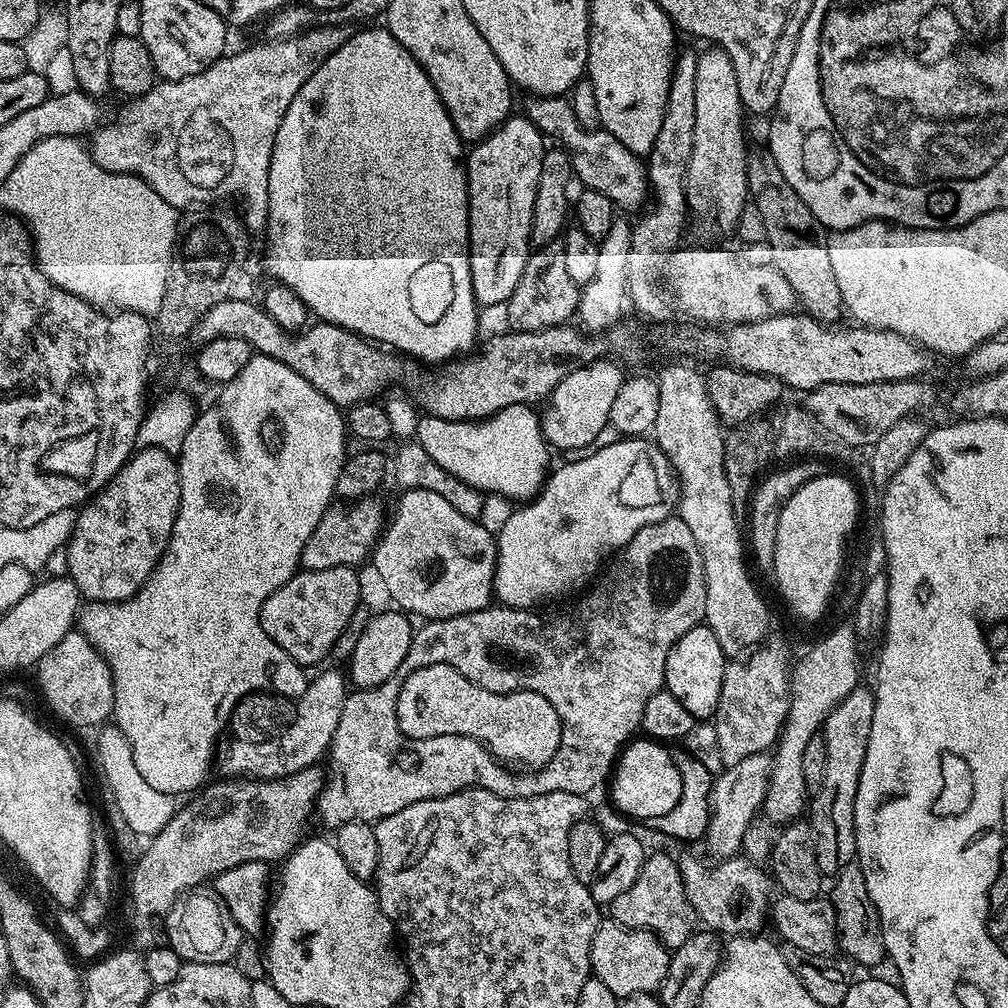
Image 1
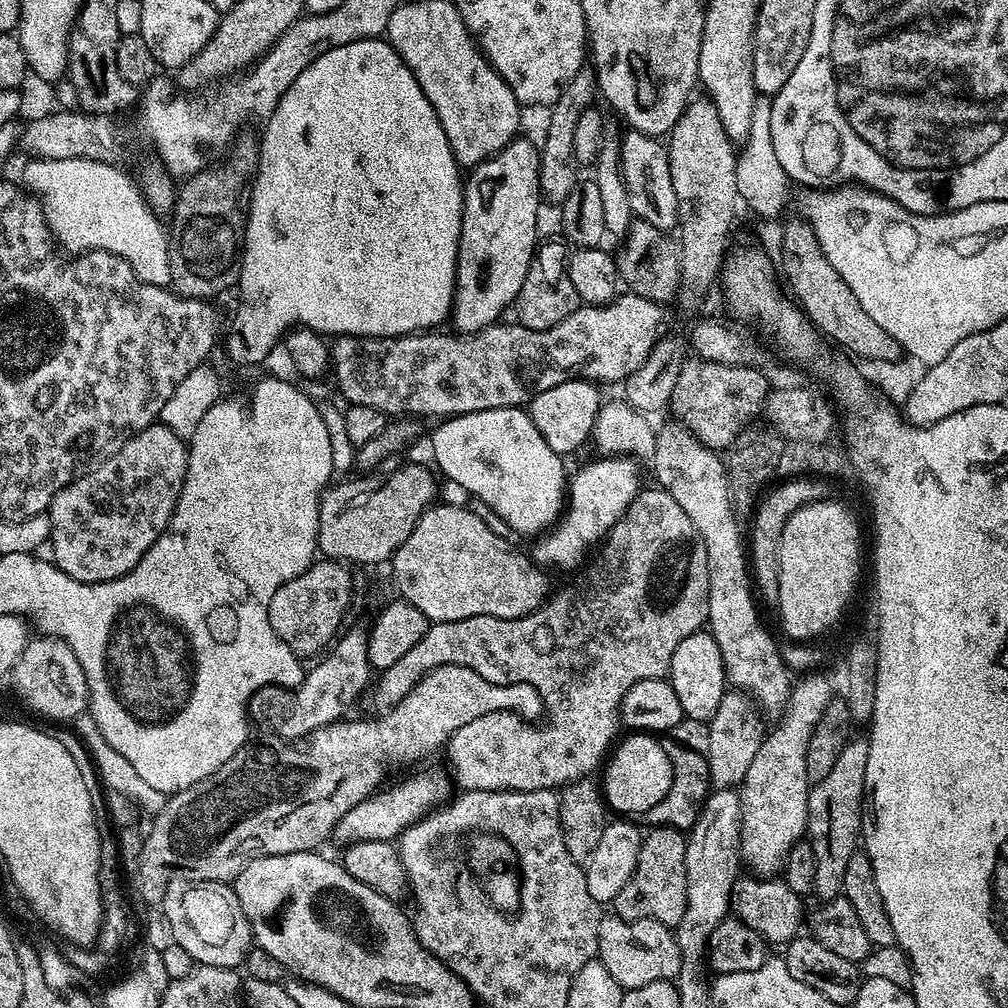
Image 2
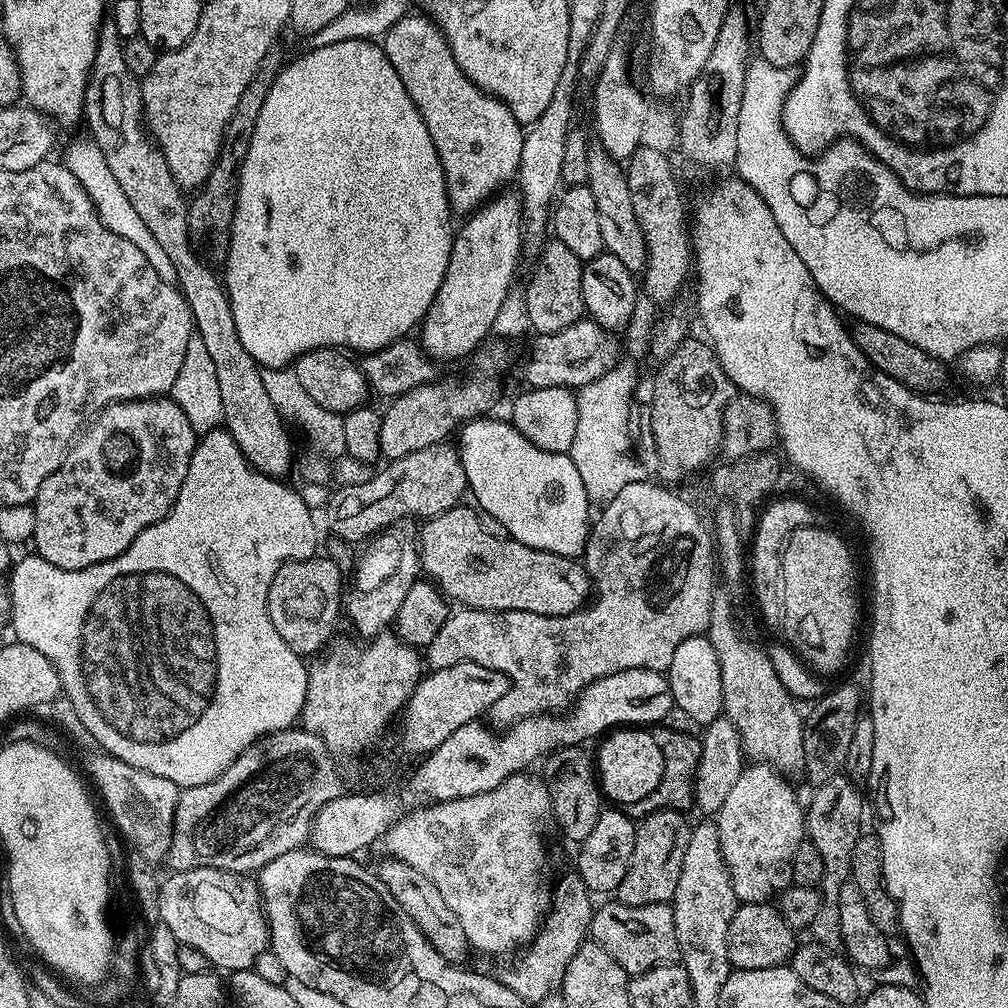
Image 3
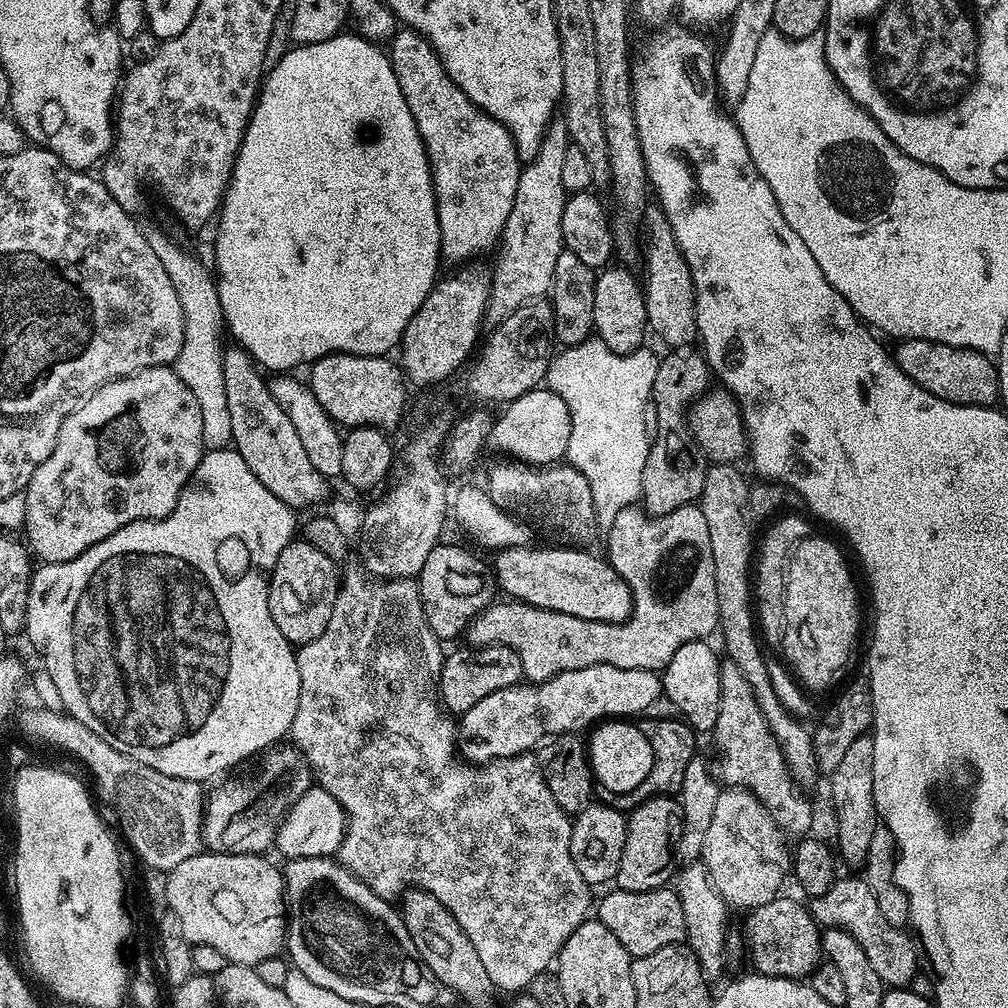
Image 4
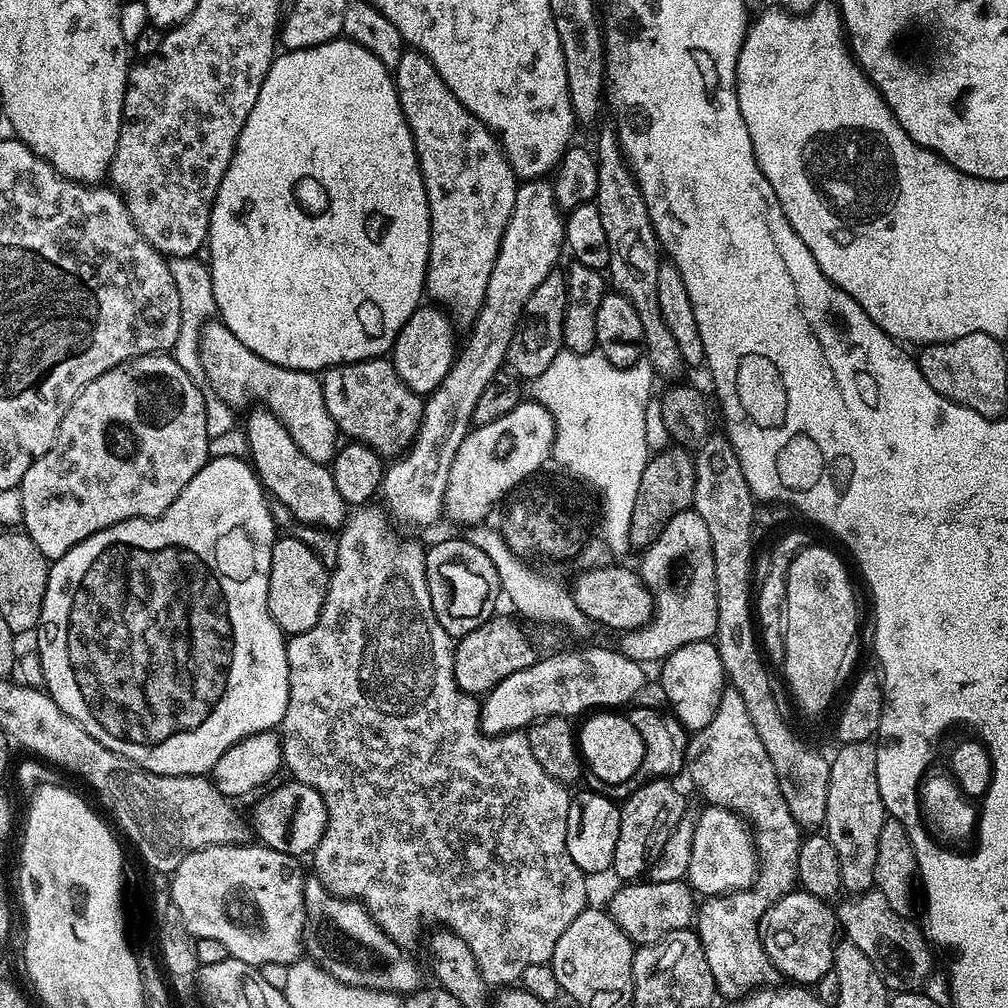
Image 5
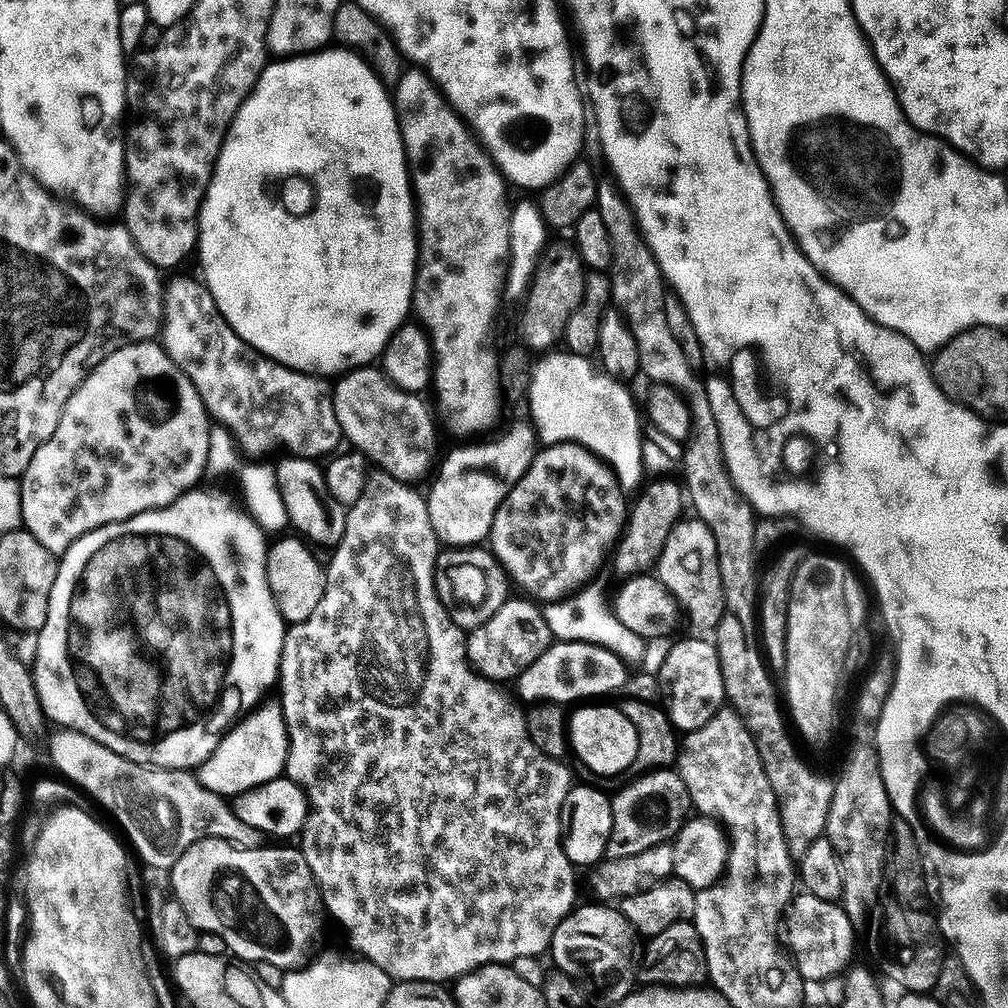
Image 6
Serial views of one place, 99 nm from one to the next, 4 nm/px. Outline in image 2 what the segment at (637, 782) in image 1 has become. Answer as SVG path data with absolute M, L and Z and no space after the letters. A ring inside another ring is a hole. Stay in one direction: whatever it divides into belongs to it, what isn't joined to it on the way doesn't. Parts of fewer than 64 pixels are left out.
M628 734L628 737L622 740L615 745L614 751L603 765L602 791L607 807L613 813L639 814L650 810L650 806L658 806L658 802L666 798L666 792L670 790L672 782L670 758L666 758L663 743L655 735Z

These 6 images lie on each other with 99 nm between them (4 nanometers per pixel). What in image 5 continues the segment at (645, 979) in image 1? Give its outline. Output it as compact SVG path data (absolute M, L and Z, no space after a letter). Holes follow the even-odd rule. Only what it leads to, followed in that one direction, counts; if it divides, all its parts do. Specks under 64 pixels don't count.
M684 880L674 882L628 882L613 894L608 900L606 911L623 932L630 937L633 945L647 946L659 944L661 940L667 940L673 932L683 932L694 920L694 904L692 908L692 896L694 892Z

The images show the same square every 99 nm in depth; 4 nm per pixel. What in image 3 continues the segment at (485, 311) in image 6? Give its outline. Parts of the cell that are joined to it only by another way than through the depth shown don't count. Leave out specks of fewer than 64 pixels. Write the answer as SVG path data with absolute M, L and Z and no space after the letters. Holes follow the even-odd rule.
M403 16L398 22L394 22L394 26L390 26L390 30L382 38L382 47L386 58L390 58L390 66L398 70L398 78L402 78L406 94L410 94L410 102L414 102L418 114L422 114L422 122L426 122L430 138L434 138L434 150L438 150L438 158L442 162L448 203L451 204L453 213L475 212L485 201L496 196L507 185L504 183L511 176L513 179L519 173L525 129L497 96L483 92L474 82L470 82L470 78L466 78L458 62L454 62L454 54L442 30L431 16Z

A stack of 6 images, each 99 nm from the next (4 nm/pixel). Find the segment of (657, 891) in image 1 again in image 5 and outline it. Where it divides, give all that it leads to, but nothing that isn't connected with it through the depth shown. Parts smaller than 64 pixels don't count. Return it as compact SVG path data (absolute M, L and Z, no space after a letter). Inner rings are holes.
M652 778L640 789L633 791L623 801L620 809L620 830L618 846L614 848L611 871L616 872L620 882L636 882L640 876L651 869L653 863L664 853L666 842L674 834L674 830L686 819L684 812L684 796L678 789L664 778Z

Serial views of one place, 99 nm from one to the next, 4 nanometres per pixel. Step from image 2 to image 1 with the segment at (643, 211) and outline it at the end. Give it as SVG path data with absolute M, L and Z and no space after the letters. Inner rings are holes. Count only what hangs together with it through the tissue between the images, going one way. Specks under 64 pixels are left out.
M529 95L522 108L523 115L539 132L543 132L549 141L555 142L567 152L572 163L572 174L577 181L584 183L585 189L606 194L617 209L639 213L645 207L650 196L648 169L645 161L634 155L614 134L605 128L584 128L574 118L571 99L564 96Z

